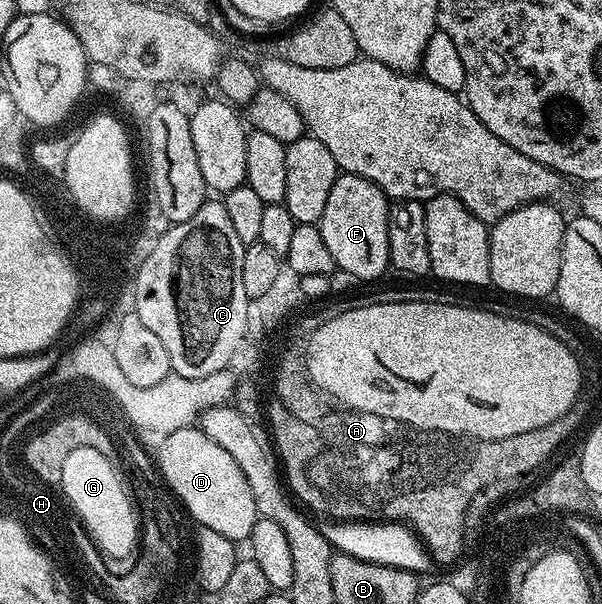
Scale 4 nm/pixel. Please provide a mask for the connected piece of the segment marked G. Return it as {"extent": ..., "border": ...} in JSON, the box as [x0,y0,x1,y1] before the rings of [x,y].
{"extent":[64,449,141,560],"border":[[[74,449],[73,460],[64,462],[64,488],[74,506],[80,507],[81,515],[86,517],[96,551],[109,560],[124,559],[137,550],[141,528],[138,515],[136,519],[136,511],[132,508],[132,499],[108,458],[98,449]]]}

